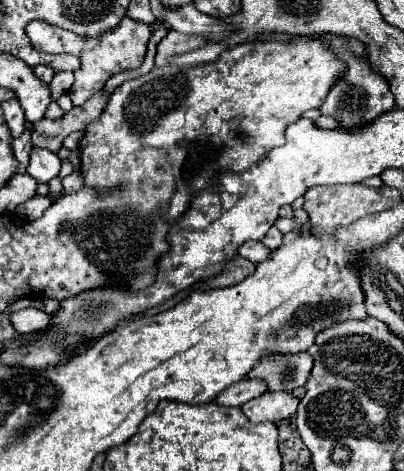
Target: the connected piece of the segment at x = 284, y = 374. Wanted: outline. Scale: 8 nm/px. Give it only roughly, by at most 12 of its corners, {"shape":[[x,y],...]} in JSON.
{"shape":[[306,352],[268,356],[248,378],[292,392],[312,370]]}

